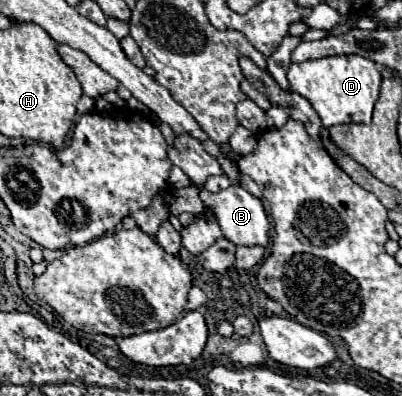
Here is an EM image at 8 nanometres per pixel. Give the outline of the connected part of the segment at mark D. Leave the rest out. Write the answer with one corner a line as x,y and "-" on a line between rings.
356,54
330,56
330,58
292,64
288,70
288,80
292,90
312,104
324,128
348,122
368,124
372,120
372,108
378,100
382,84
382,76
376,64

